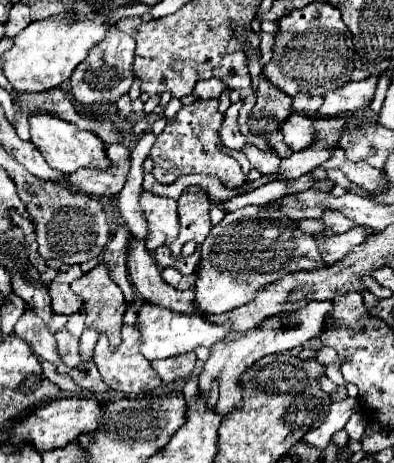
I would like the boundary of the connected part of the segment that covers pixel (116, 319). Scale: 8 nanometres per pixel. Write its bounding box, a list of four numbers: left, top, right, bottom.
[72,264,126,350]

